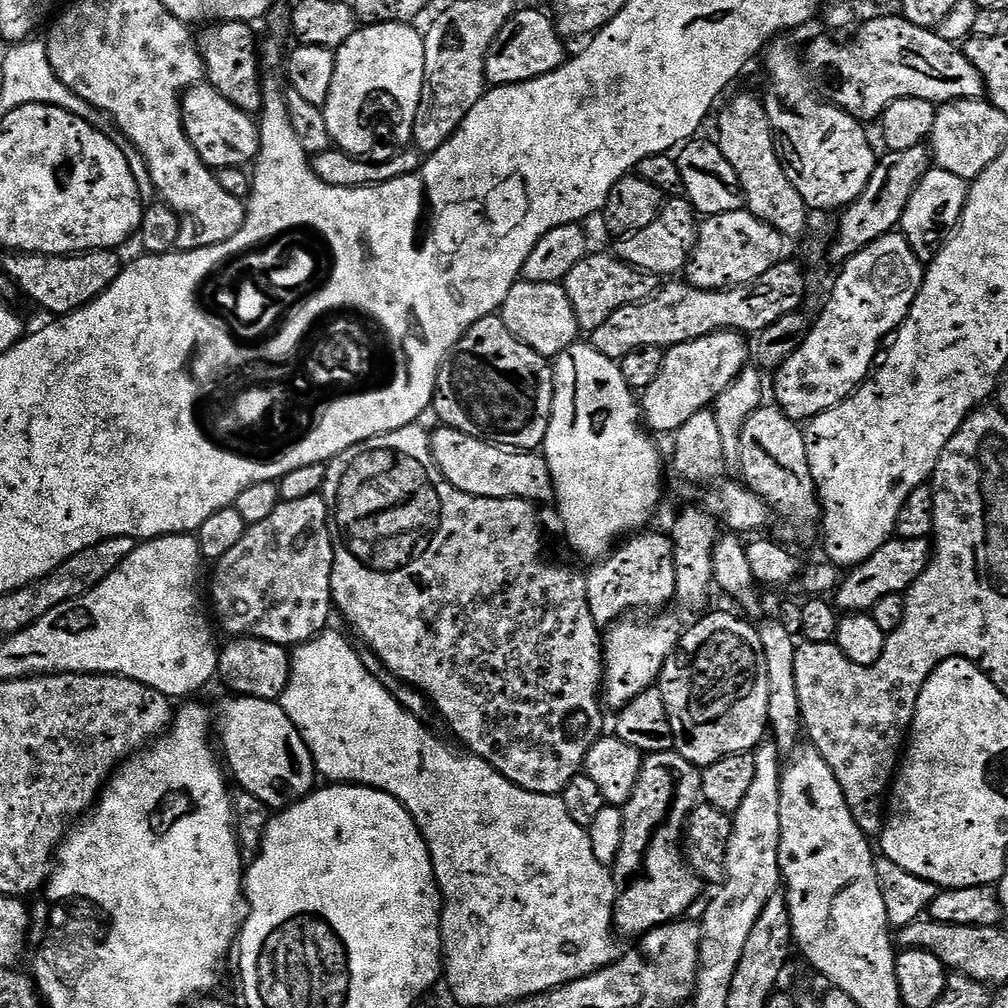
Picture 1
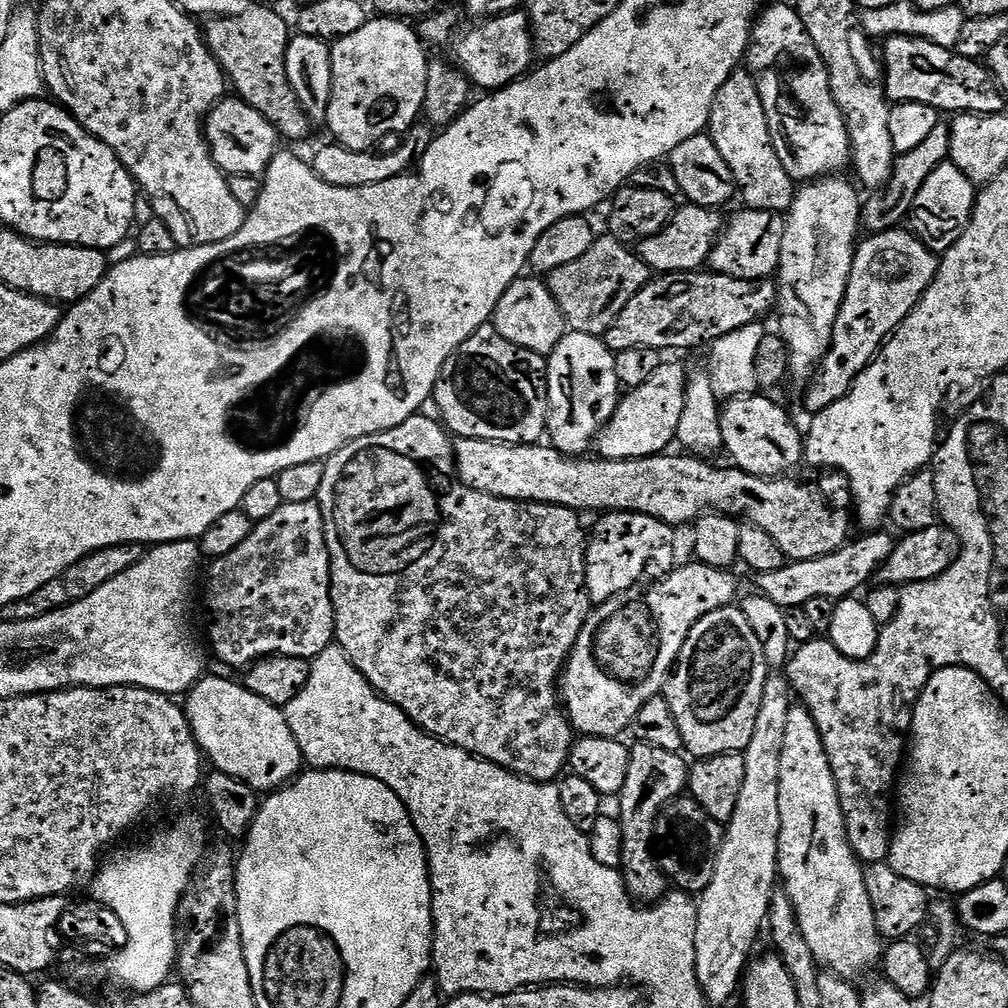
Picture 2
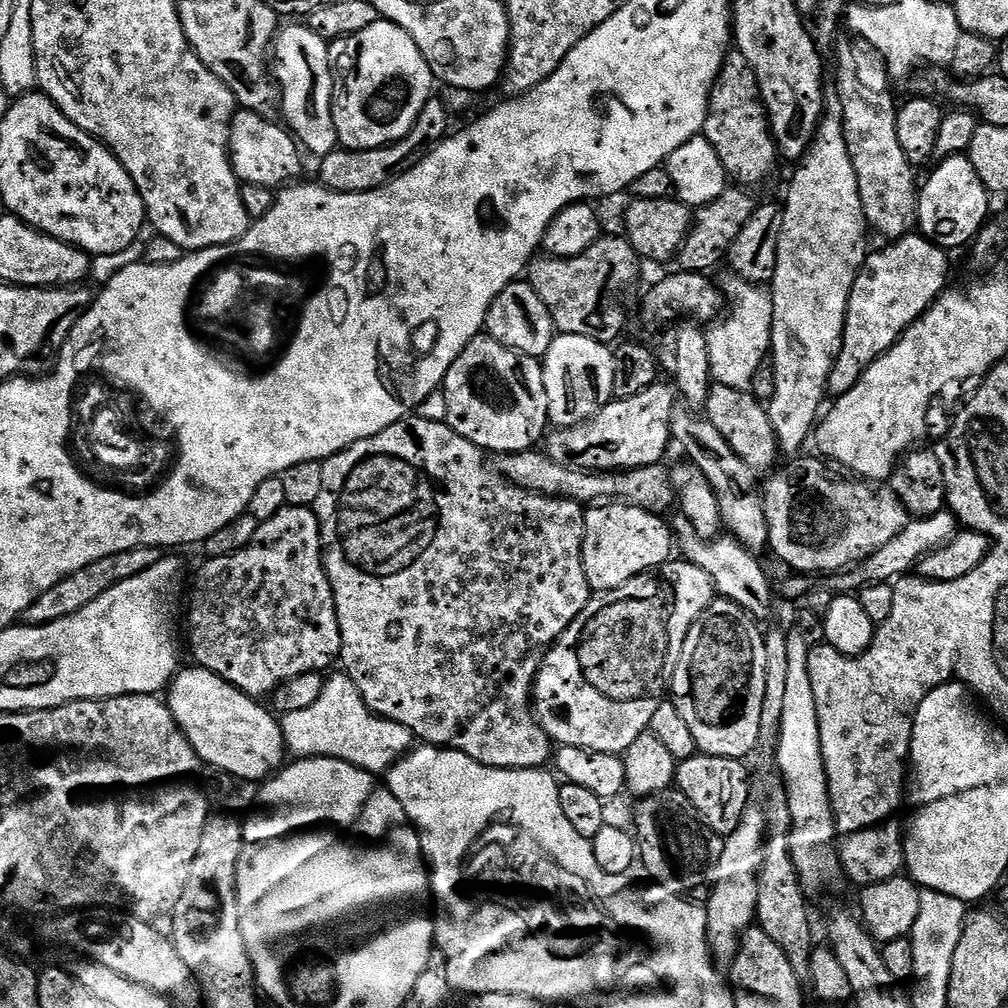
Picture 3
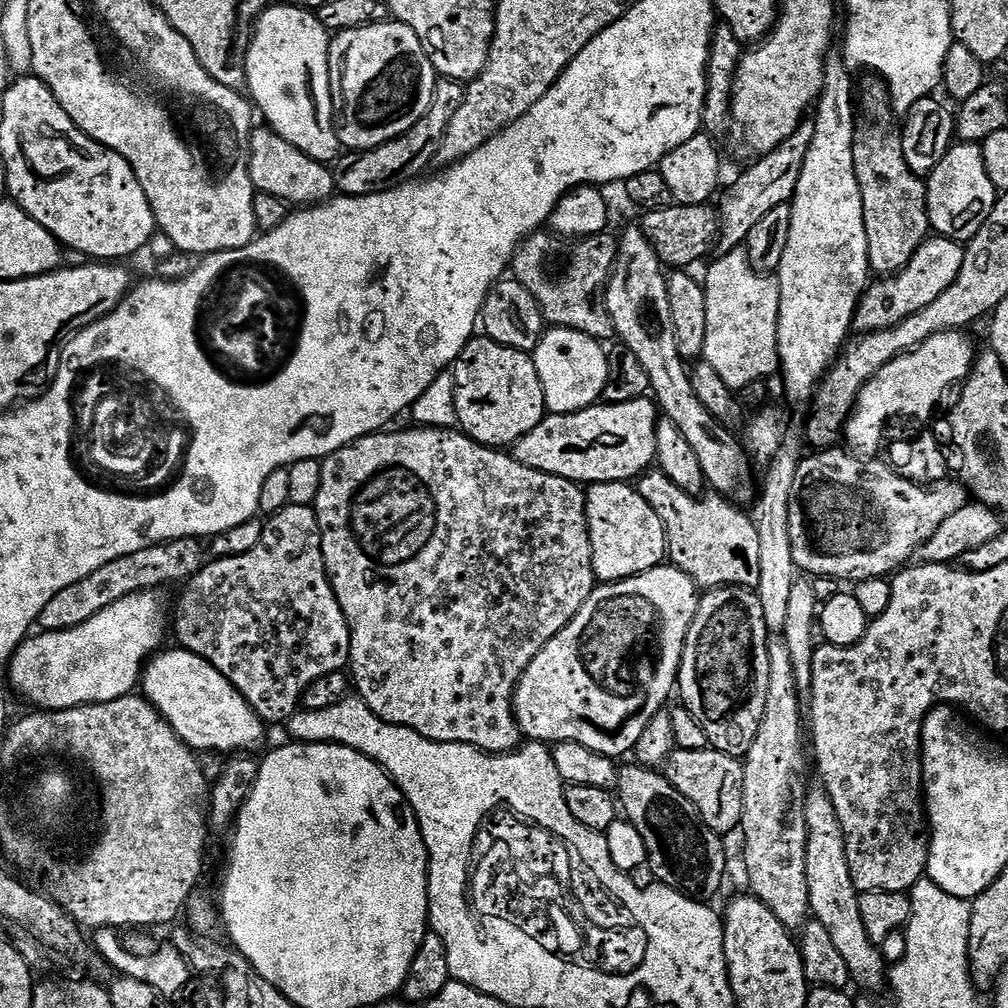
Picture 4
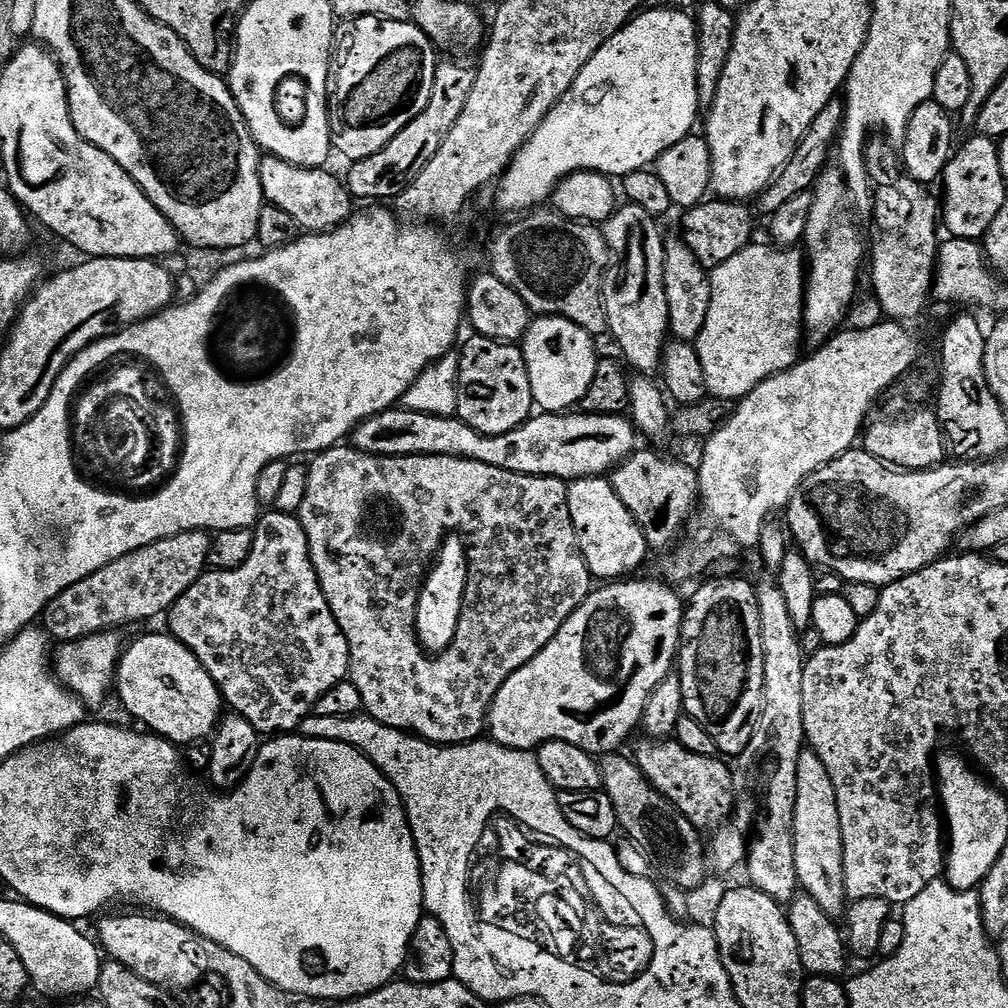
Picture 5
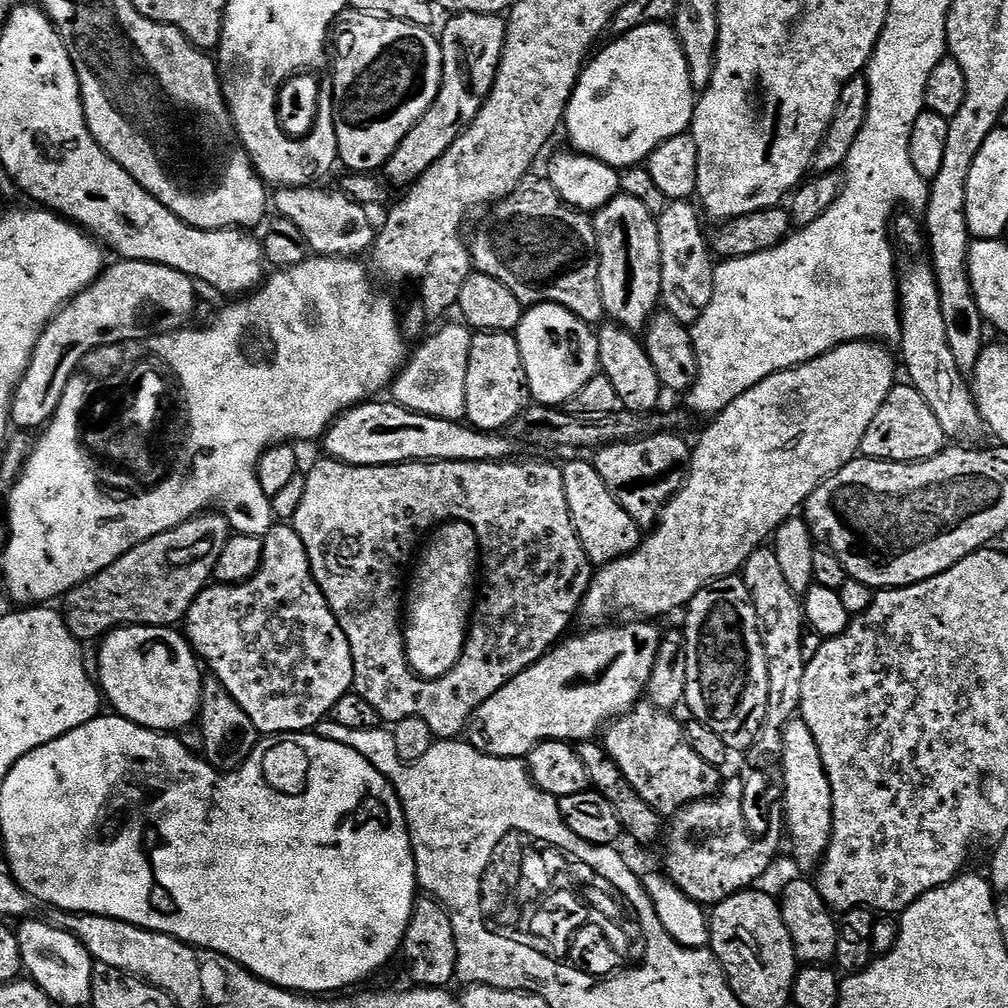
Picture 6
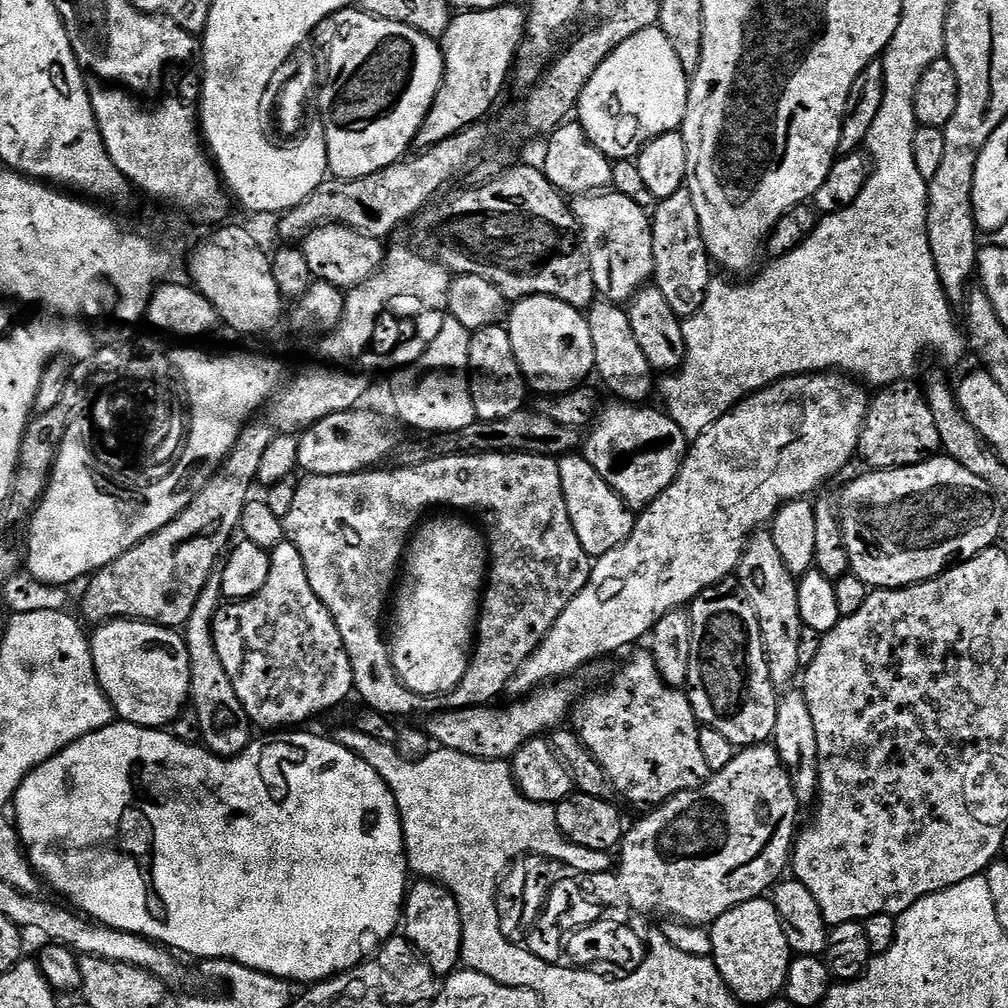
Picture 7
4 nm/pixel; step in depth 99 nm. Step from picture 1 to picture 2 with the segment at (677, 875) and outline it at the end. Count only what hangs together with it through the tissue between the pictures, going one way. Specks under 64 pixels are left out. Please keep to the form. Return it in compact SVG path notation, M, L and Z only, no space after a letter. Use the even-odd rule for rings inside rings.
M636 742L631 745L631 750L626 786L622 786L618 797L618 819L622 830L620 868L624 884L637 901L656 902L669 891L670 885L652 853L652 835L658 832L658 821L664 809L685 795L690 764L681 753L658 750L658 746Z

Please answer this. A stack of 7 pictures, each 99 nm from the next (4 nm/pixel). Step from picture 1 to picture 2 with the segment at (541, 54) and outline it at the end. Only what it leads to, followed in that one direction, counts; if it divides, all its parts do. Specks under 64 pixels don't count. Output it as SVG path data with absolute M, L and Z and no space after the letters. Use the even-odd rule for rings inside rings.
M527 11L504 13L485 19L476 26L456 44L459 67L475 87L477 84L484 88L480 90L505 88L508 84L515 84L533 67L532 55L537 55L538 48L534 43Z

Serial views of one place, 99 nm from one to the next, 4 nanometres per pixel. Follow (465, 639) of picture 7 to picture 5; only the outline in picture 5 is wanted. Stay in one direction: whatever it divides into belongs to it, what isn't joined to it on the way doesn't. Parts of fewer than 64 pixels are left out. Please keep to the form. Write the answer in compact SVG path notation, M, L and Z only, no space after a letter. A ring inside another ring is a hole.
M449 535L448 539L441 544L424 586L420 589L420 601L416 607L416 634L425 652L439 654L448 649L450 642L454 642L460 611L464 605L464 593L468 591L469 575L469 549L459 535Z

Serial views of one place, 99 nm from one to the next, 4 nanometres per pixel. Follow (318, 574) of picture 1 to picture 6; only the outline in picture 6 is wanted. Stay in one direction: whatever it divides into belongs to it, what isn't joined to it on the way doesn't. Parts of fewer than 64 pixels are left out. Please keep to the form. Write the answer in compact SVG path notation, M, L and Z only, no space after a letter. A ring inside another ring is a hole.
M288 522L273 523L272 528L262 539L264 541L262 566L258 566L254 578L250 578L244 584L213 583L209 587L203 588L194 598L187 616L184 617L182 628L187 635L189 644L192 645L192 651L203 661L207 671L215 676L216 681L222 686L226 686L226 690L230 690L230 698L234 698L234 702L238 702L238 706L242 706L242 710L246 710L246 718L250 718L250 722L254 722L257 733L307 732L315 729L316 725L331 713L334 702L338 702L338 698L353 691L354 658L350 654L350 642L346 642L346 634L342 634L342 626L338 626L328 605L328 599L321 594L316 579L312 577L312 567L310 558L306 554L306 546L302 542L302 538L298 538L295 527Z

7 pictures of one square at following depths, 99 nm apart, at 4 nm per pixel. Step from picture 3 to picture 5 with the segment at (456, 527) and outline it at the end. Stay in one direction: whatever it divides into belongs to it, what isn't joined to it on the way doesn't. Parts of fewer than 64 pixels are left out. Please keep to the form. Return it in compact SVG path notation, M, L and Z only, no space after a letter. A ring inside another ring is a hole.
M351 446L328 448L313 460L316 461L308 464L308 489L298 515L308 535L312 564L316 567L324 593L328 595L328 605L338 626L346 634L346 642L350 650L348 676L352 684L358 686L358 694L362 694L363 711L386 726L415 734L422 740L429 740L432 744L449 746L471 744L473 740L481 739L488 726L488 711L492 709L492 703L498 690L502 690L502 682L506 682L506 678L510 678L514 670L526 666L526 662L533 660L554 638L554 634L558 634L566 618L570 618L570 614L574 614L576 607L588 597L589 592L593 591L594 577L588 568L584 551L580 548L580 533L574 514L568 509L568 484L562 480L555 480L552 476L514 474L510 470L498 470L498 466L486 466L486 462L474 462L457 456L372 456L368 452L360 452ZM438 488L448 488L448 492L438 492ZM414 498L422 498L420 508L416 506ZM440 498L446 498L450 502L450 526L456 526L456 534L463 534L465 537L472 536L470 548L474 553L474 559L470 564L468 591L464 593L464 605L460 611L460 621L458 630L454 634L454 642L450 642L450 646L444 652L429 654L421 646L416 634L416 607L420 601L420 589L423 588L424 582L418 582L418 578L394 580L392 574L398 572L398 564L394 564L394 558L398 556L398 562L402 562L400 556L404 556L402 552L406 548L408 550L412 548L414 552L414 548L422 548L420 542L424 542L422 556L426 556L428 552L435 557L440 551L441 544L448 539L450 534L442 534L442 530L436 530L432 522L426 520L428 514L440 508ZM410 536L414 536L418 544L408 542Z

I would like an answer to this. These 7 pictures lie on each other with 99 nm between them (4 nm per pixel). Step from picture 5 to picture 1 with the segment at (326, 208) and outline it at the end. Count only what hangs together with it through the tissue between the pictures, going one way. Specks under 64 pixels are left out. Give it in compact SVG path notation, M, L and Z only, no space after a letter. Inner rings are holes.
M201 82L187 89L180 102L180 112L184 115L186 134L208 168L244 168L255 161L260 152L259 123L249 113L234 106L234 102L222 98L212 84Z

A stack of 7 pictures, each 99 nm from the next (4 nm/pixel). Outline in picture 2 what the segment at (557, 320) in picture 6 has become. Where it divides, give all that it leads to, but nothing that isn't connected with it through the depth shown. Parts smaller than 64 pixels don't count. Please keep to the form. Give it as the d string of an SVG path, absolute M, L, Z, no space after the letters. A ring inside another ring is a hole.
M569 331L547 357L548 362L548 432L550 444L566 456L579 457L603 432L616 413L622 399L622 389L616 373L616 357L599 336Z

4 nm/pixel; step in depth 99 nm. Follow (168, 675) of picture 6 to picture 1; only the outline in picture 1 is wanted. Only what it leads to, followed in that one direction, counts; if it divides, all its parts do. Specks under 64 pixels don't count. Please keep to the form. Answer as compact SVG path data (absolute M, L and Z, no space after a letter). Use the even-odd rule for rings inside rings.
M237 695L228 699L232 700L226 701L220 712L224 725L219 725L218 736L220 732L224 739L223 759L226 764L228 759L231 779L273 810L283 810L310 795L318 784L316 763L286 710L274 700Z

